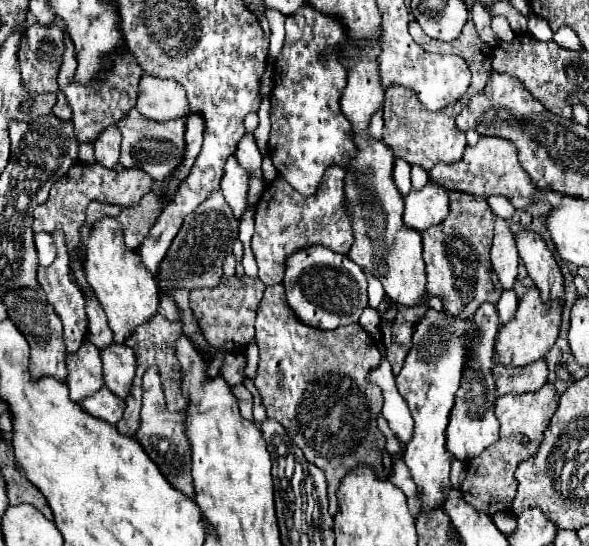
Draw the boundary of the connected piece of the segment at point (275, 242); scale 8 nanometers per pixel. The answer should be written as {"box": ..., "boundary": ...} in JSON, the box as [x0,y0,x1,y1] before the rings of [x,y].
{"box":[252,166,354,284],"boundary":[[[330,166],[312,196],[298,194],[284,178],[276,178],[262,194],[256,206],[256,232],[252,236],[252,252],[258,262],[258,278],[266,284],[282,282],[286,272],[286,258],[294,252],[322,244],[334,252],[348,254],[354,244],[354,232],[350,222],[350,212],[346,206],[344,190],[346,170],[342,166]]]}

